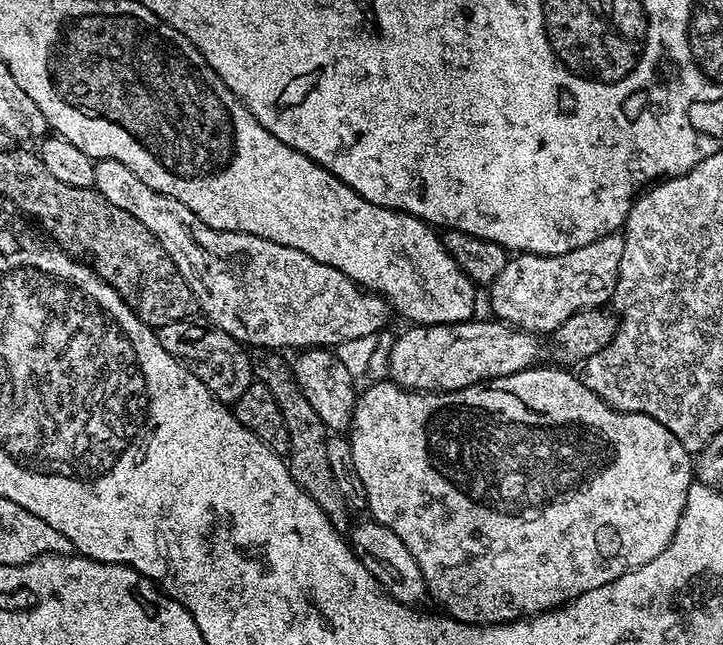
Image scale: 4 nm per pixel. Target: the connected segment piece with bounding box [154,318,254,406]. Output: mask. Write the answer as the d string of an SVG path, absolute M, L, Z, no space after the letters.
M189 318L178 322L166 322L166 326L155 329L154 339L173 356L177 362L187 364L188 369L216 396L229 406L235 405L242 393L254 383L254 360L248 357L245 345L238 344L234 337L226 334L206 318Z

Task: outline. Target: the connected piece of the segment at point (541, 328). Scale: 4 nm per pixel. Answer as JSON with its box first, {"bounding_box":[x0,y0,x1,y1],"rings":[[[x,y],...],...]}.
{"bounding_box":[487,234,623,334],"rings":[[[613,234],[590,242],[590,246],[578,246],[578,250],[570,250],[570,254],[535,256],[525,252],[513,255],[506,270],[502,270],[487,289],[492,303],[491,315],[524,332],[550,334],[562,326],[566,318],[611,301],[620,277],[623,249],[623,235]]]}

